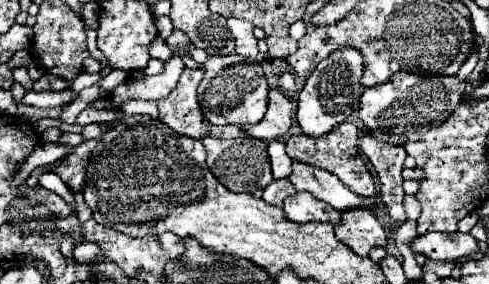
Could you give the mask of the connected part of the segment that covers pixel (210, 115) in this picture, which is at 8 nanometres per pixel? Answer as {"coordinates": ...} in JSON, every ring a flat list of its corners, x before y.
{"coordinates":[[215,55,203,63,205,77,197,89,199,105,203,115,213,125,245,125,245,123,259,123,265,115,269,103,269,85,265,73,257,61,249,61,241,55]]}

